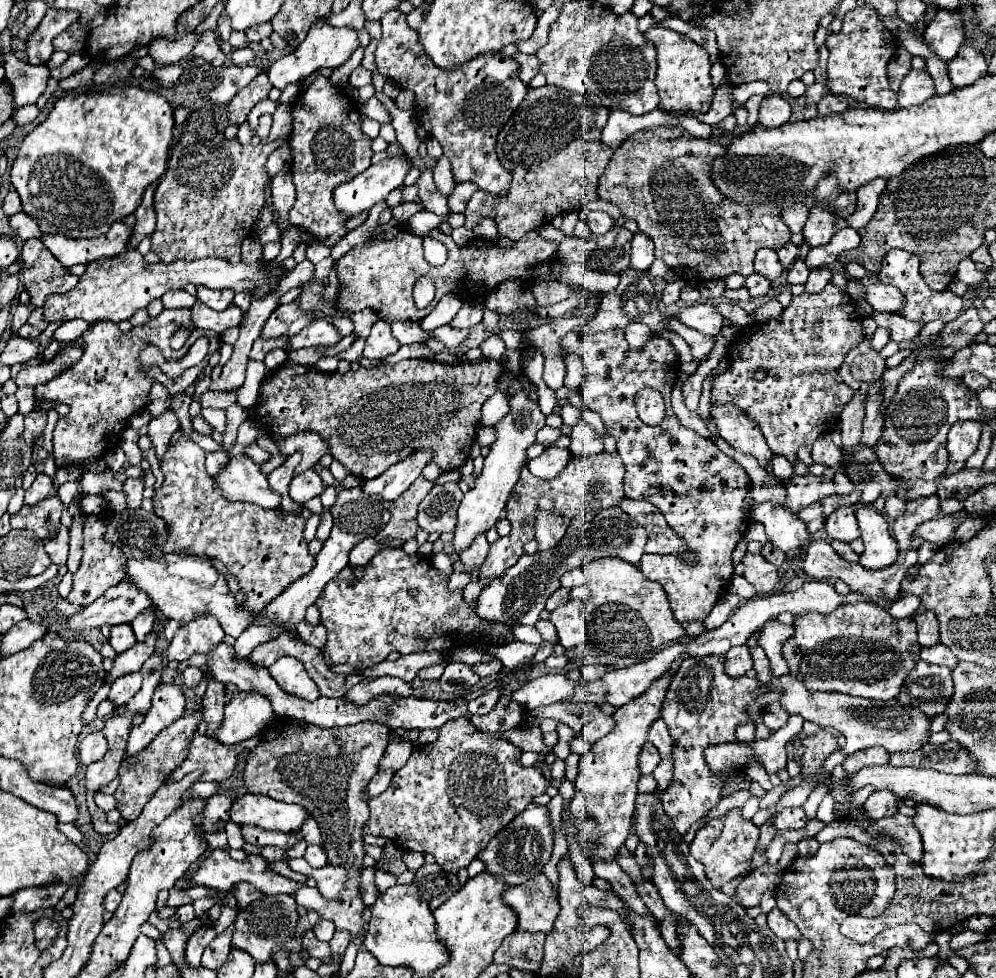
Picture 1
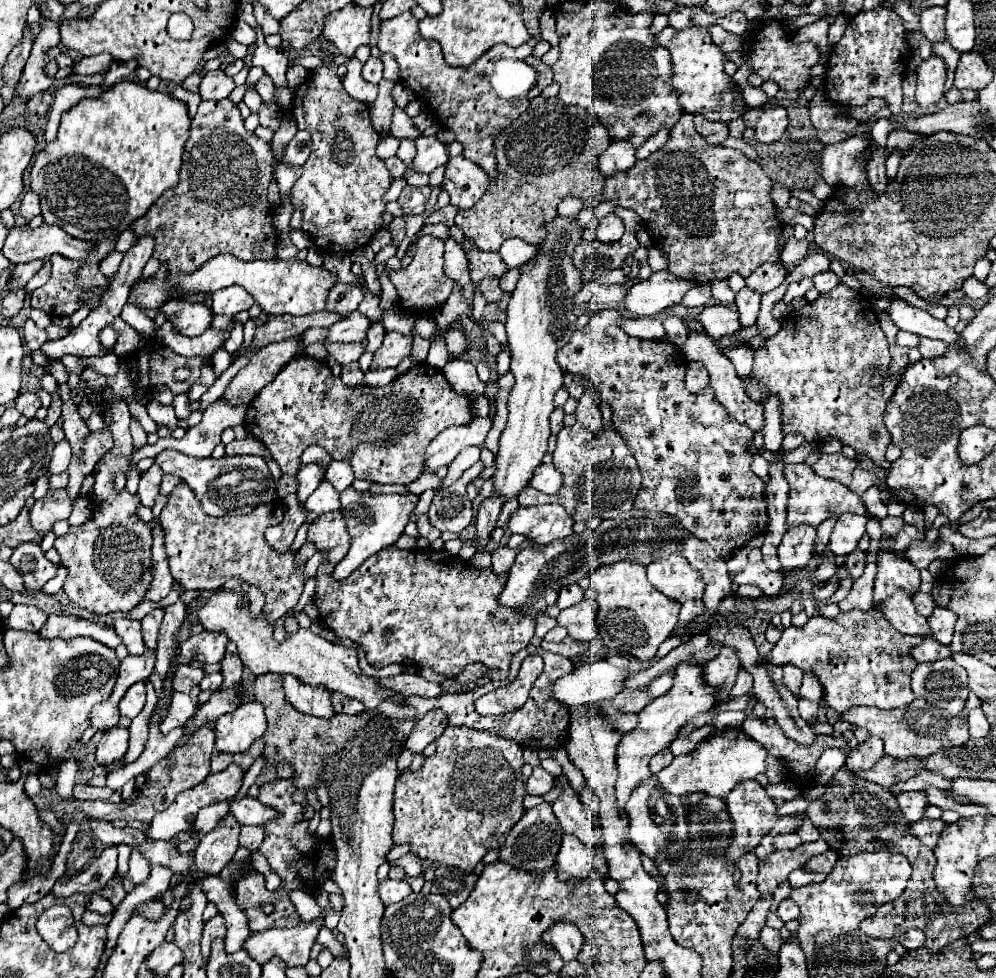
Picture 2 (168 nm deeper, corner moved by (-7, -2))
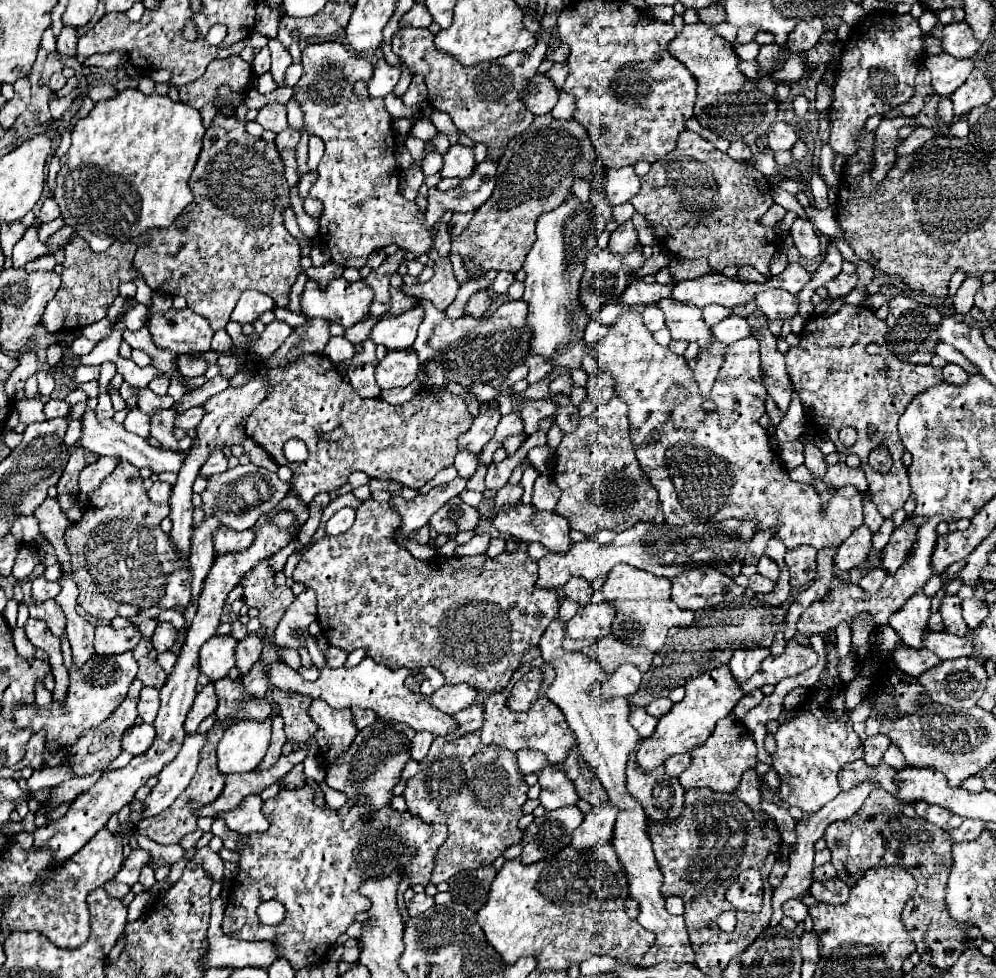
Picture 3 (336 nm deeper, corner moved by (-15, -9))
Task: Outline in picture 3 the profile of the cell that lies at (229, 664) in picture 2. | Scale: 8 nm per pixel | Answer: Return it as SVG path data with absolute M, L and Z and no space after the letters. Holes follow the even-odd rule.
M248 634L242 642L238 642L236 648L236 668L240 670L240 678L252 670L252 666L260 660L264 648L264 638L258 638L256 634Z

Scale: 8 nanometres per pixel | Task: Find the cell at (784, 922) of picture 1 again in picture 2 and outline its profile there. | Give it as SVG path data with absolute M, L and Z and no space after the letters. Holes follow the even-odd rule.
M784 899L780 905L778 905L778 917L784 921L784 923L788 923L788 921L792 921L792 919L796 919L798 917L798 905L794 903L794 901L790 901L790 899Z

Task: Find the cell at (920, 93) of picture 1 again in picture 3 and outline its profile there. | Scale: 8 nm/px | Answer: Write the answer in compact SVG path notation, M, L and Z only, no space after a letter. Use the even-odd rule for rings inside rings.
M946 52L926 60L928 70L932 72L932 88L938 96L950 96L960 84L966 82L968 74L974 70L974 60L958 60Z

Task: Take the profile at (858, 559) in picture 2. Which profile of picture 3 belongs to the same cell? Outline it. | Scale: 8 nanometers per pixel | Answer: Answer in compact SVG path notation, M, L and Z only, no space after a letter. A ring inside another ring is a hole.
M874 568L872 572L868 572L868 574L860 580L860 588L864 588L866 592L876 592L876 590L882 586L884 578L886 578L884 568Z

